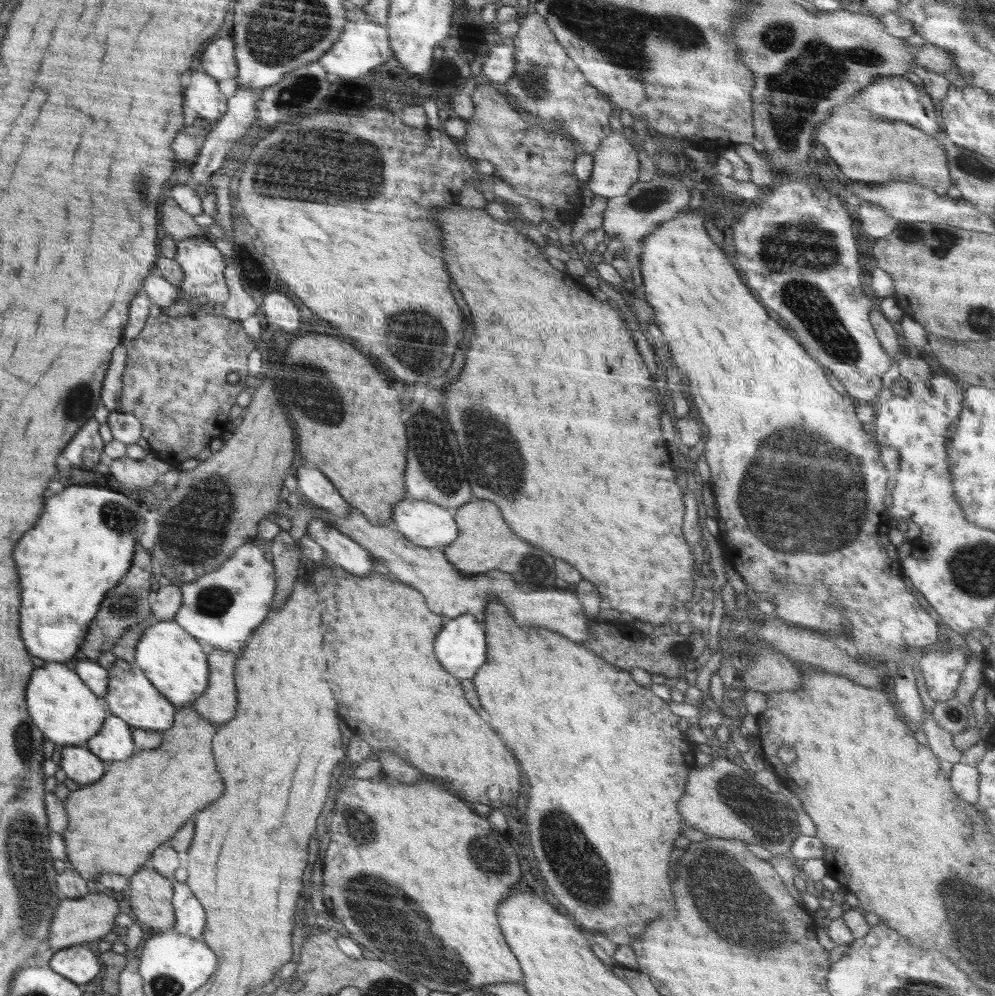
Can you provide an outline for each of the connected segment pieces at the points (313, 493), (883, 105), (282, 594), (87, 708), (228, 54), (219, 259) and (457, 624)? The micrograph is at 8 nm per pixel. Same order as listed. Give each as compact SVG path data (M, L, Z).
M304 461L304 464L297 470L296 479L298 492L311 500L318 507L338 517L349 516L349 504L340 498L336 488L330 484L330 480L318 472L314 464Z
M882 76L872 81L858 96L856 102L860 104L860 108L866 108L882 118L890 118L890 120L904 120L916 128L922 128L923 132L930 135L940 135L940 126L938 126L938 114L936 114L936 106L929 98L929 94L924 89L918 90L916 85L912 83L906 76Z
M288 531L281 532L273 538L271 545L273 567L275 568L276 594L272 600L272 610L282 606L288 600L292 586L298 576L300 557L303 556L298 542Z
M48 662L44 668L38 668L36 676L32 676L32 688L28 688L32 720L36 720L36 726L44 732L44 736L48 736L48 740L64 746L83 746L102 730L108 712L98 698L75 670L56 662Z
M216 40L208 44L200 58L200 68L217 81L235 78L237 66L232 40Z
M205 236L177 241L177 251L173 259L182 267L184 278L179 288L188 298L188 302L191 302L190 306L205 304L209 308L214 304L224 304L228 300L229 288L223 275L223 256Z
M464 613L453 619L446 619L433 644L434 654L438 662L456 678L472 679L487 659L487 644L485 641L485 624L475 616Z

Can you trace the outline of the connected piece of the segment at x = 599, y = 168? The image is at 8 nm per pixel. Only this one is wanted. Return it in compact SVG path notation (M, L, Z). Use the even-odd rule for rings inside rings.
M613 131L593 152L592 174L588 188L598 196L612 198L624 196L638 181L640 163L634 147L624 137L623 131Z

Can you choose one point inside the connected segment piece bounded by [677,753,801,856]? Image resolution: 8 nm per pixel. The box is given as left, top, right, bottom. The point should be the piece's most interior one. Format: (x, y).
(721, 799)

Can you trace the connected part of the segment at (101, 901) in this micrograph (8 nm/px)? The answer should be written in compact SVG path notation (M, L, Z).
M100 888L80 899L63 899L59 905L60 912L56 912L56 924L50 924L51 938L46 944L48 948L56 950L101 940L104 934L114 928L115 916L118 914L118 902L114 898L108 898L108 892Z

